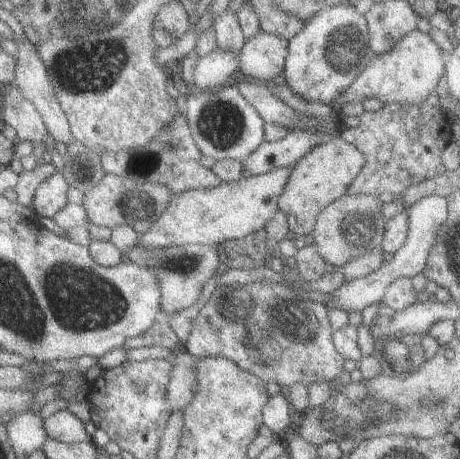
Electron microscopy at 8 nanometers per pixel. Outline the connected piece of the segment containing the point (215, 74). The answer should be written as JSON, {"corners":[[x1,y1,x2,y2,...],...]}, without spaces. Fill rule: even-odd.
{"corners":[[213,49,206,56,197,59,191,89,216,89,225,86,232,76,237,74,239,58,233,51]]}

